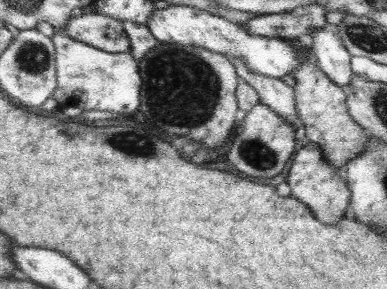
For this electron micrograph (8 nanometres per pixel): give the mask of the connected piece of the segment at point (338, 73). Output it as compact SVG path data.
M316 27L306 39L317 58L319 67L333 83L344 88L354 76L350 66L352 56L335 32Z

